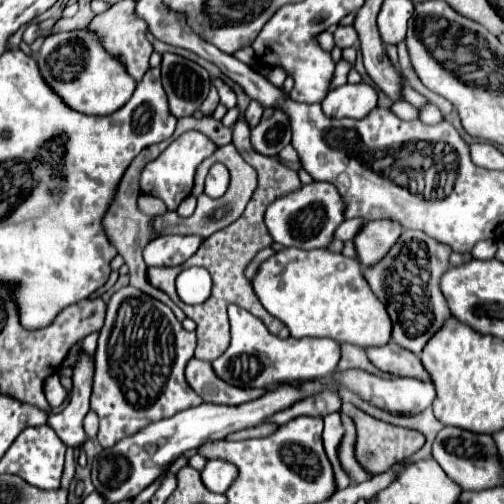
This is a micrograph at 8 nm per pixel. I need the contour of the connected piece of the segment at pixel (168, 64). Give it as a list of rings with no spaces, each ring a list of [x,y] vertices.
[[[162,54],[162,84],[170,100],[170,112],[180,116],[192,116],[194,110],[200,108],[200,104],[206,100],[210,90],[210,76],[204,68],[200,68],[196,62],[186,60],[178,54]]]

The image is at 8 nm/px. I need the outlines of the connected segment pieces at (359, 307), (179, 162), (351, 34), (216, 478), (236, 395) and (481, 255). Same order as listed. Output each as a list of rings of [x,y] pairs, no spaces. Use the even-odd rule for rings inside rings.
[[[284,248],[266,260],[252,280],[262,306],[282,320],[294,338],[326,336],[362,348],[378,348],[392,342],[388,310],[370,290],[358,260],[328,250]]]
[[[188,130],[184,132],[180,138],[176,138],[156,160],[148,162],[142,170],[144,176],[144,194],[156,196],[160,200],[164,200],[164,204],[168,206],[168,210],[176,210],[178,204],[190,196],[192,190],[192,182],[194,182],[194,172],[198,168],[198,164],[202,160],[206,160],[208,156],[212,156],[216,152],[216,144],[212,144],[210,138],[206,138],[202,132],[196,130]]]
[[[338,26],[336,32],[334,32],[334,44],[340,46],[340,48],[346,48],[346,46],[354,46],[358,42],[358,36],[356,36],[356,30],[354,26]]]
[[[208,460],[200,478],[210,492],[224,494],[232,480],[236,480],[236,466],[228,464],[228,460]]]
[[[196,358],[186,366],[186,382],[204,402],[212,404],[244,404],[264,394],[264,388],[236,388],[220,380],[208,362]]]
[[[480,242],[474,246],[472,250],[472,256],[478,258],[478,260],[488,260],[488,258],[494,258],[496,254],[496,242]]]

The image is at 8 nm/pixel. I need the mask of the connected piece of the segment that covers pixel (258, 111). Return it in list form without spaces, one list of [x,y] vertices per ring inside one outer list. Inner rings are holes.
[[[252,100],[250,106],[244,112],[244,118],[246,118],[246,122],[250,126],[256,126],[260,122],[260,118],[262,118],[262,112],[264,112],[264,108],[260,108],[260,104],[256,104],[256,100]]]

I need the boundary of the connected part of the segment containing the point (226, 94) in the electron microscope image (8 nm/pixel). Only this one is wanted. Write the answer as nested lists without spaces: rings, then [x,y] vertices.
[[[216,78],[213,81],[213,85],[218,90],[220,103],[224,104],[227,109],[233,108],[237,103],[234,91],[220,78]]]

